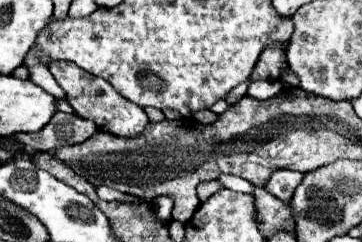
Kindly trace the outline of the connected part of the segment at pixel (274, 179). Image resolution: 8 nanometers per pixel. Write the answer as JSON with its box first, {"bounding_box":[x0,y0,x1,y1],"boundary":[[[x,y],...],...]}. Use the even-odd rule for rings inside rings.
{"bounding_box":[266,169,302,201],"boundary":[[[278,169],[272,173],[272,177],[268,179],[266,187],[276,199],[280,201],[290,201],[294,195],[294,189],[302,183],[302,173],[298,171],[288,171],[288,169]]]}

